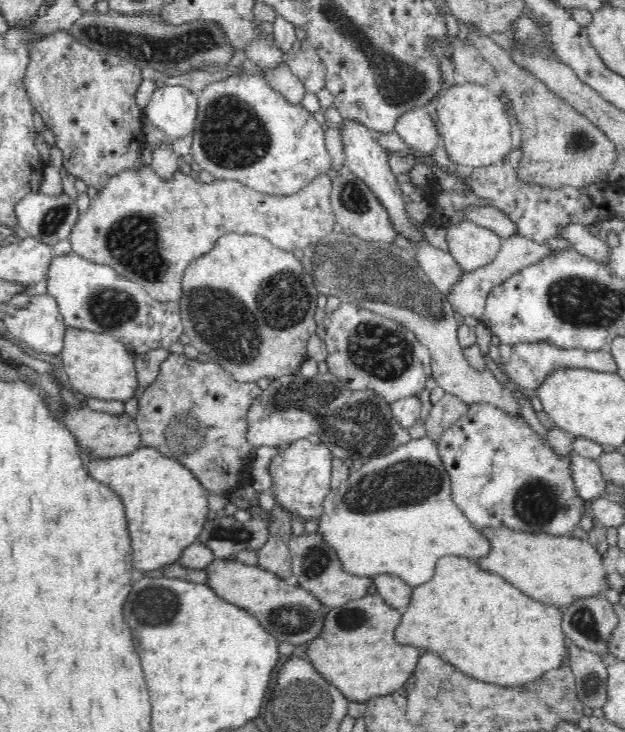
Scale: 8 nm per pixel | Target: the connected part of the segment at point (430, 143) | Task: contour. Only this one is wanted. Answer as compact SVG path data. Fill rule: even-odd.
M425 107L405 112L396 119L395 131L410 148L430 155L442 142L438 125Z

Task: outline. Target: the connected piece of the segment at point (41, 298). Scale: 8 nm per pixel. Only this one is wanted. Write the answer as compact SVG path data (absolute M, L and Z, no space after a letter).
M15 294L8 302L3 317L7 331L22 344L42 354L59 354L63 347L63 330L66 328L54 297L46 294Z

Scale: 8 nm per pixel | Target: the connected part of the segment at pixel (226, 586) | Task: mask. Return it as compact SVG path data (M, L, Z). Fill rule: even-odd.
M212 559L206 566L207 585L223 600L246 610L279 642L304 644L319 635L324 615L330 608L320 605L307 590L294 586L257 565Z

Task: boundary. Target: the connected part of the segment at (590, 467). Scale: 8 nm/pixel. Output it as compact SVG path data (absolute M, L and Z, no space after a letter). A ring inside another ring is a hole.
M572 452L570 463L572 463L572 479L574 479L575 489L580 499L589 503L594 498L609 496L605 492L608 483L604 481L600 468L594 460L583 458Z

